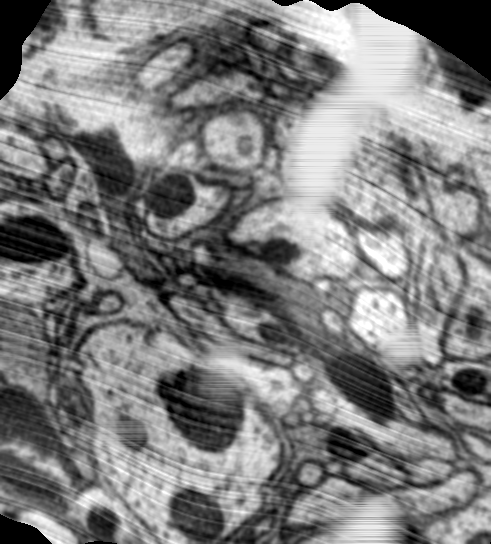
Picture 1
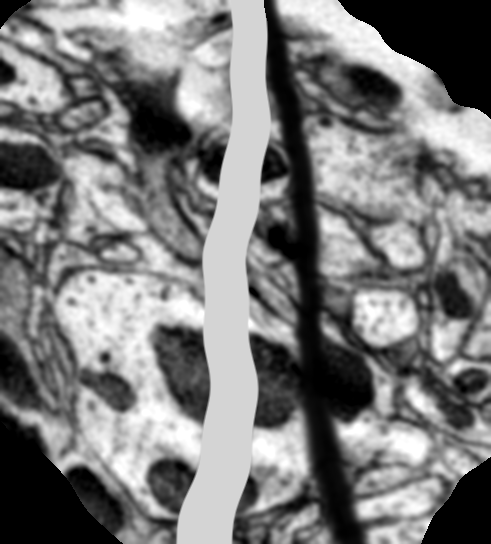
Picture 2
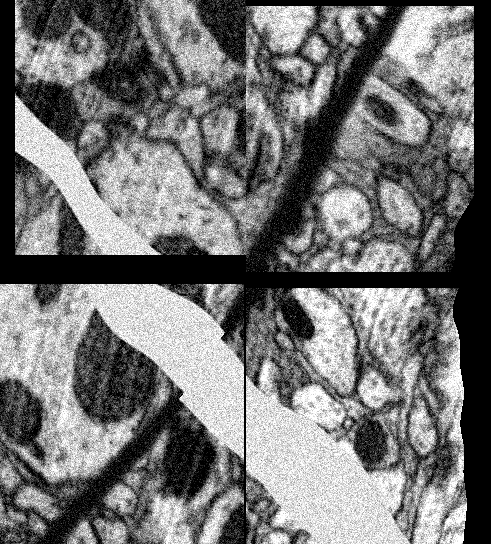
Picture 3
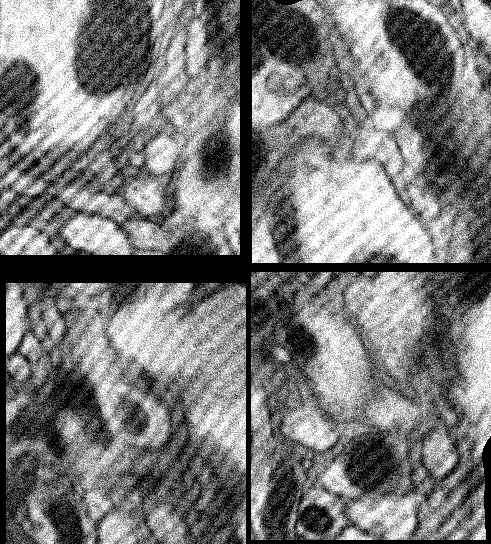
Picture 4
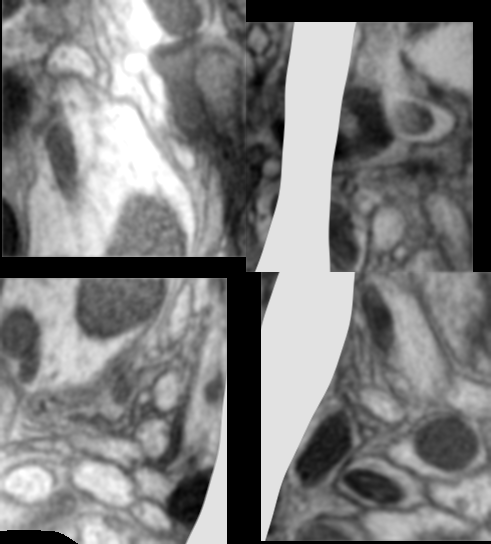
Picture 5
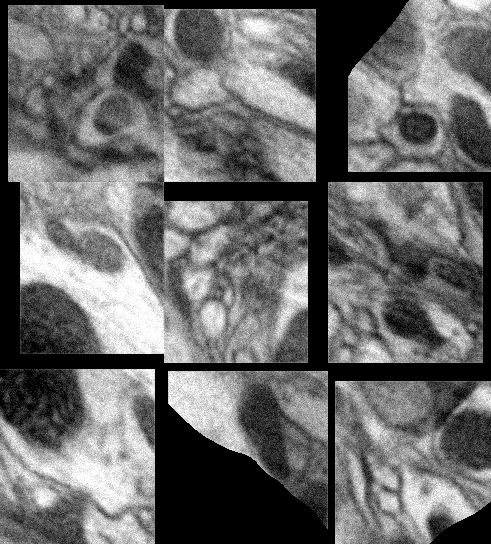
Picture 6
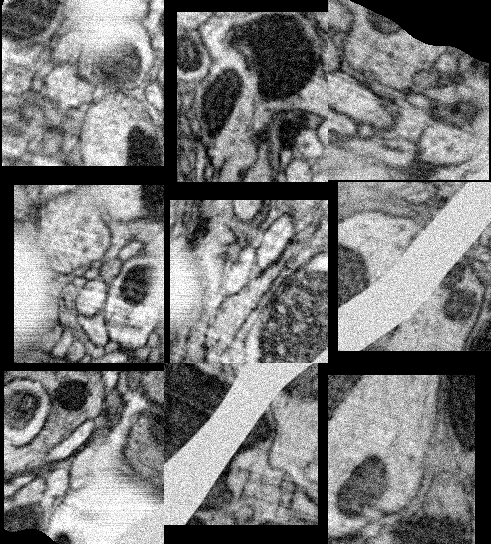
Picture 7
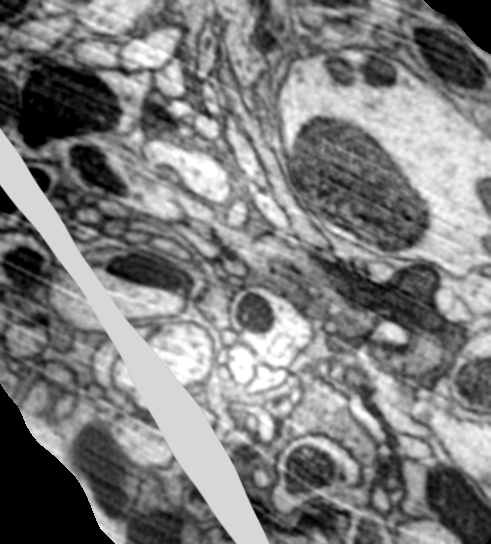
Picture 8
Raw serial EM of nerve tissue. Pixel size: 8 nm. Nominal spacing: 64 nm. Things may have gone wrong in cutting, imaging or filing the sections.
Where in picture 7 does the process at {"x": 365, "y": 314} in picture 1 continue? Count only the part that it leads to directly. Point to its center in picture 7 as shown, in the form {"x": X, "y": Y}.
{"x": 153, "y": 93}

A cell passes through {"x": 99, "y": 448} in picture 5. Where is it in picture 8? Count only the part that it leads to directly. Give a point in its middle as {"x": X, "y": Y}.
{"x": 170, "y": 82}

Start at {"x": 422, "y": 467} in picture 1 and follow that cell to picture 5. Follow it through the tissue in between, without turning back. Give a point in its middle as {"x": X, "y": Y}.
{"x": 152, "y": 516}

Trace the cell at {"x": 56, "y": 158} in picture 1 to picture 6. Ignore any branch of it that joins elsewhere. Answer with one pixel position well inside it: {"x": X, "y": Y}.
{"x": 388, "y": 502}

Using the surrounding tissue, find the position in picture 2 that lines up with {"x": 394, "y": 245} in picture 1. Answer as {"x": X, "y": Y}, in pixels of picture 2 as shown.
{"x": 403, "y": 243}

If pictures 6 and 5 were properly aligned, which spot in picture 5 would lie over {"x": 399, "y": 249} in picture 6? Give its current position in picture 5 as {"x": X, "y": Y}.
{"x": 265, "y": 277}

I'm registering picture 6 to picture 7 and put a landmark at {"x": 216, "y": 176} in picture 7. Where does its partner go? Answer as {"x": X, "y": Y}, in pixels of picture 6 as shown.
{"x": 340, "y": 189}

